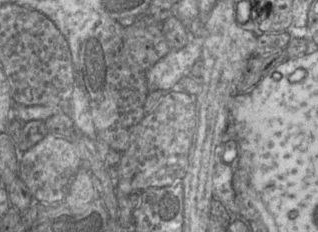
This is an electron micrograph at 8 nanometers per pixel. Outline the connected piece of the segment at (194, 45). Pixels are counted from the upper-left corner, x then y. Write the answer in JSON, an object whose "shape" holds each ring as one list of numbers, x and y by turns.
{"shape":[[190,40,185,47,171,50,147,69,145,74,149,92,171,91,182,78,191,76,194,63,201,59,202,41]]}

